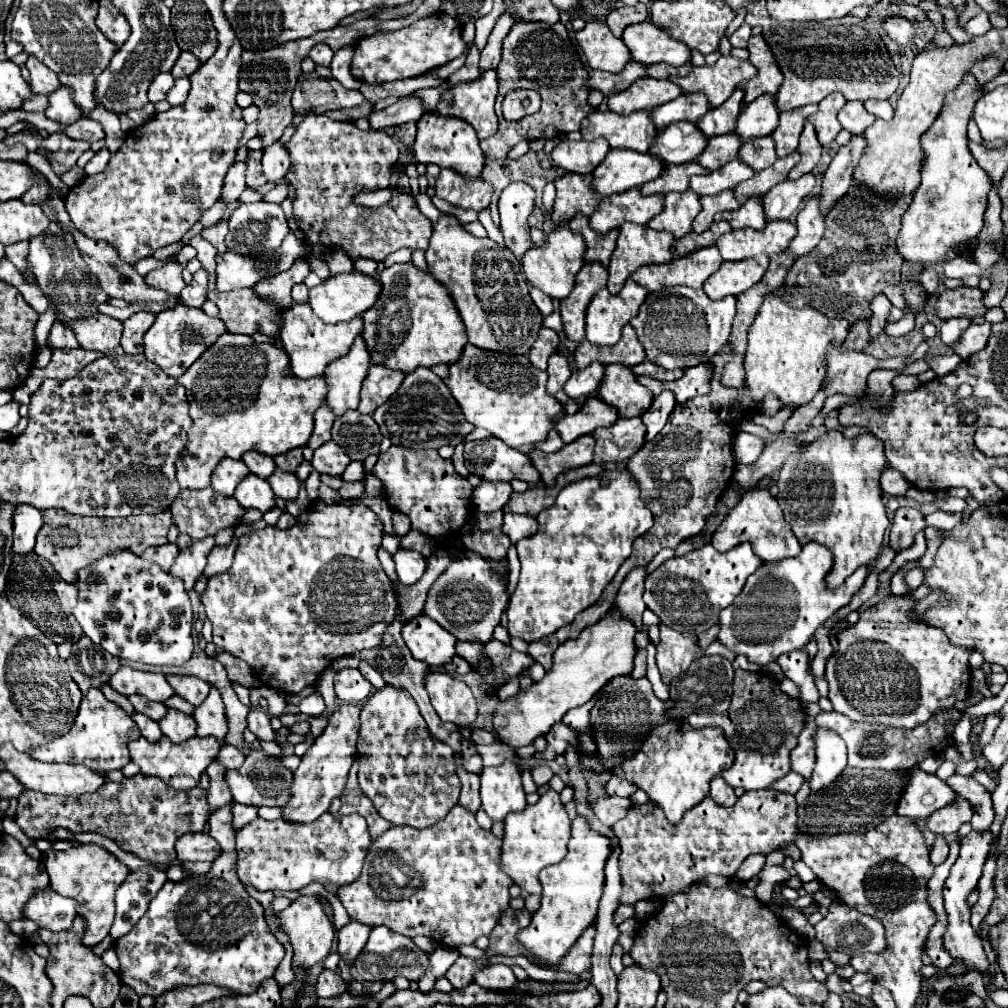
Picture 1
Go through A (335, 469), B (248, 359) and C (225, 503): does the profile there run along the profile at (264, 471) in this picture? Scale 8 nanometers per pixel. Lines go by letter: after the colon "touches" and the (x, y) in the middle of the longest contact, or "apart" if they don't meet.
A: apart
B: touches (257, 451)
C: apart

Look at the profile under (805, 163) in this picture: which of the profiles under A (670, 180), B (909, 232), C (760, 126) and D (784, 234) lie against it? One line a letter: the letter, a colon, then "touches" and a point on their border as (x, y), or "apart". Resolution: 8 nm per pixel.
A: apart
B: apart
C: apart
D: apart

